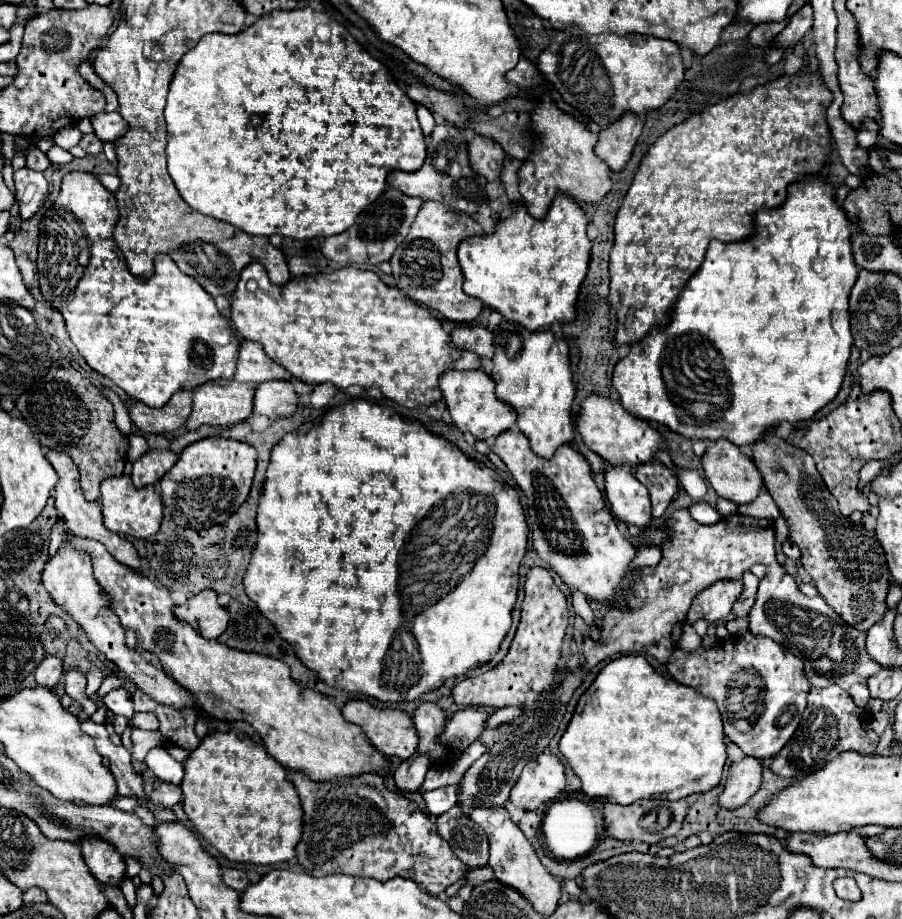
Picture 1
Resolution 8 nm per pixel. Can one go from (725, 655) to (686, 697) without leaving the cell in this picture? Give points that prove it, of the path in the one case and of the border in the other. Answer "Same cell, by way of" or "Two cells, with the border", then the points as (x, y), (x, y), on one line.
Two cells, with the border (668, 675), (679, 683), (691, 686), (698, 690), (699, 693), (704, 693), (706, 696), (714, 699), (721, 714), (723, 731), (726, 738)

